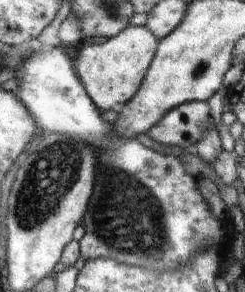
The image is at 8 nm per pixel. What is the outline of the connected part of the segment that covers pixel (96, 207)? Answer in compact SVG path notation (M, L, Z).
M60 46L45 48L30 56L17 72L17 77L24 80L18 95L28 105L32 115L36 115L36 123L40 123L44 131L64 133L72 135L72 138L80 137L92 143L92 147L96 147L98 159L96 181L94 181L96 187L88 200L84 221L81 221L85 233L79 241L81 256L85 260L113 259L118 263L155 272L174 272L179 269L179 265L187 264L196 251L219 247L222 248L221 253L224 255L223 247L229 238L222 230L222 220L212 212L198 189L198 179L188 172L188 167L184 166L181 158L146 147L137 139L120 138L98 113L97 107L78 79L74 62L65 55L63 49L61 51Z

